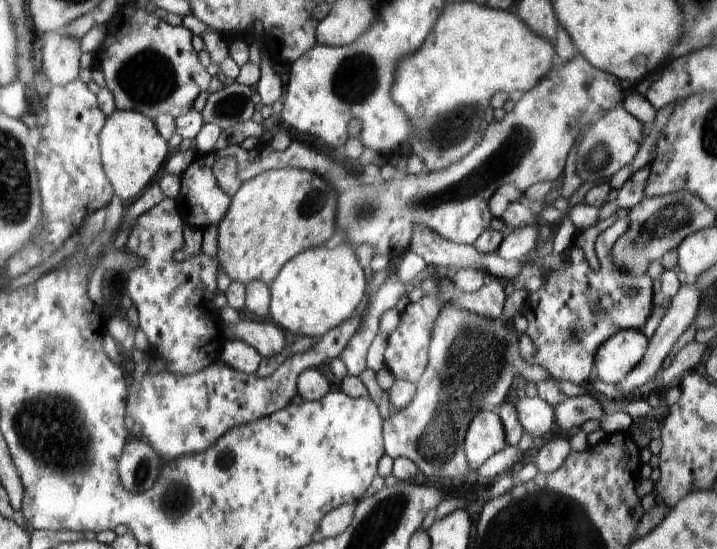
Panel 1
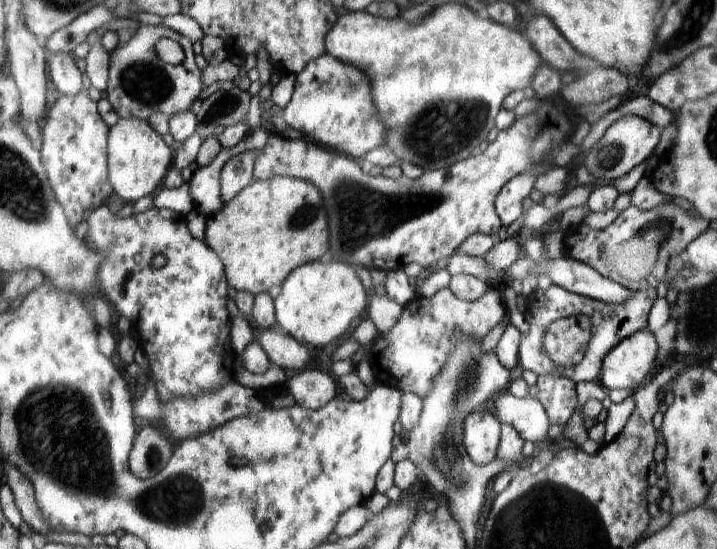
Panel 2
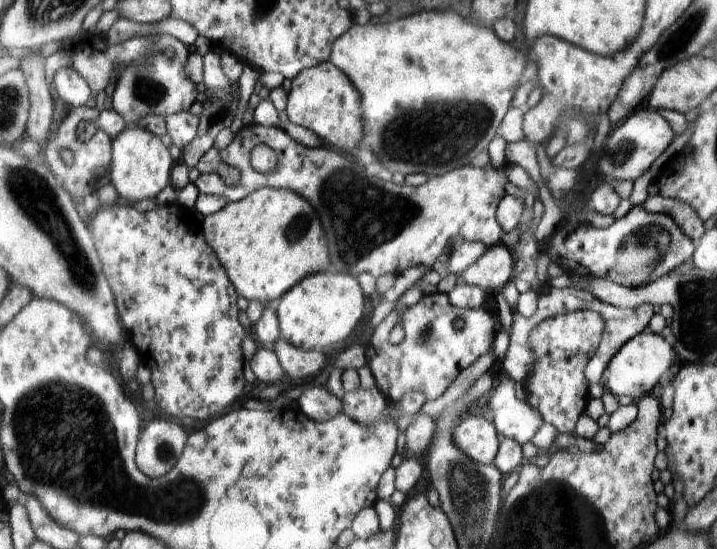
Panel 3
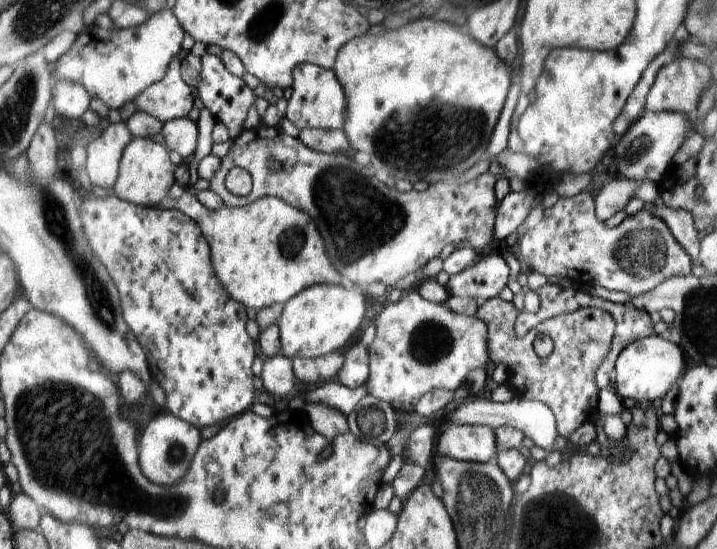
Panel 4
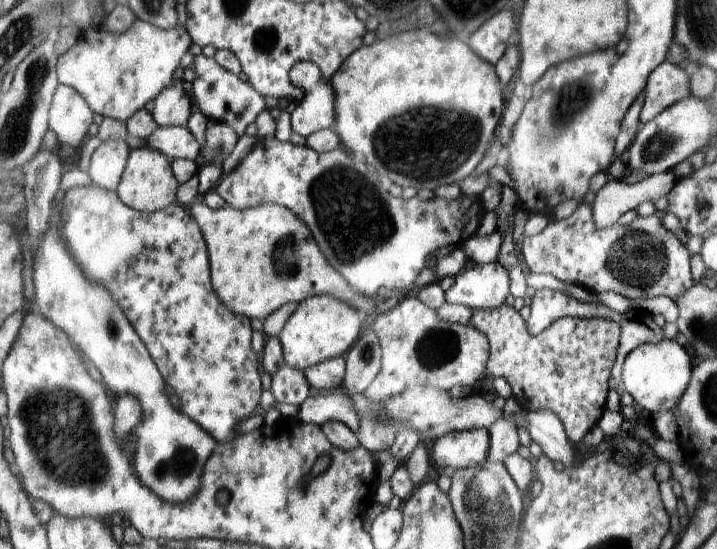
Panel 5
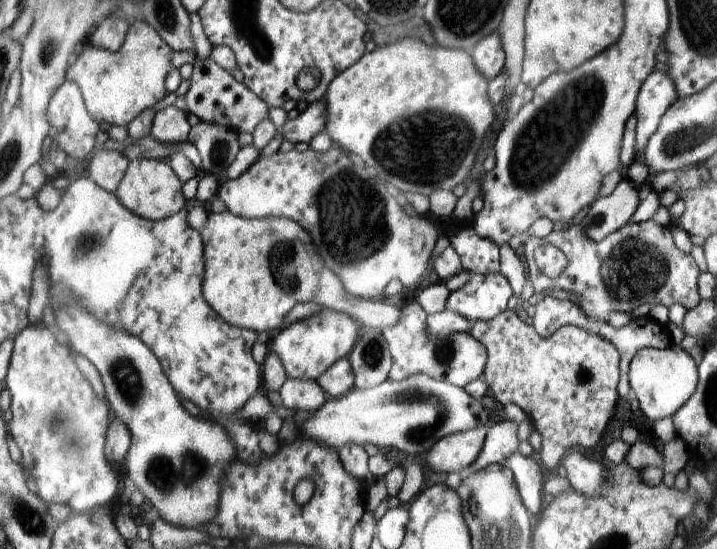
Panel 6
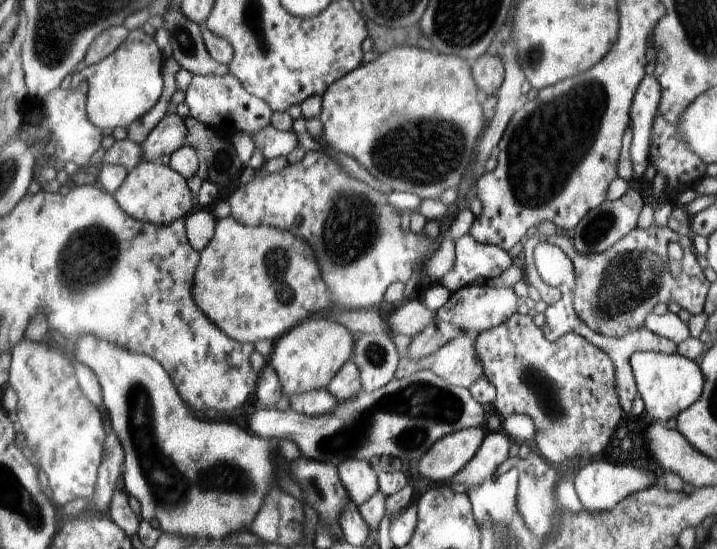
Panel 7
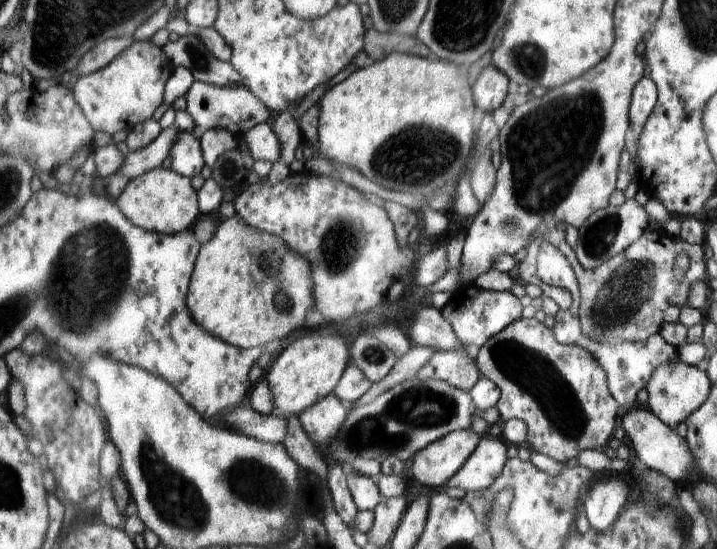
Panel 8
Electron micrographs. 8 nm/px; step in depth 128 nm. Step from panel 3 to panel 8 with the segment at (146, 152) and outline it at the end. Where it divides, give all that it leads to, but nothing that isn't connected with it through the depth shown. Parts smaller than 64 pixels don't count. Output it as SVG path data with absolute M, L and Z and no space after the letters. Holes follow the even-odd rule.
M162 167L130 179L115 202L136 226L167 235L186 230L201 211L198 210L199 202L196 202L196 189L191 179Z

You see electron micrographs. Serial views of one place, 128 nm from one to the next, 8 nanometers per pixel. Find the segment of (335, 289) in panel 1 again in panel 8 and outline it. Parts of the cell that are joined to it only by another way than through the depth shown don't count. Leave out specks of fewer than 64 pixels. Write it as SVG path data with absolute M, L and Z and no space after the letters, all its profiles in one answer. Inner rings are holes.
M300 331L298 338L291 337L277 350L264 375L273 394L274 412L286 420L298 418L315 402L334 394L336 385L346 372L346 364L348 348L340 336L310 336Z

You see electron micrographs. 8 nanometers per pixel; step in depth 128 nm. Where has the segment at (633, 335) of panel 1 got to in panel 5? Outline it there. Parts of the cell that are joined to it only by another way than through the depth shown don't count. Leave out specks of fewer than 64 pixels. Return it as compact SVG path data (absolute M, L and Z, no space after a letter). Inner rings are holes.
M664 339L658 344L646 343L636 348L624 361L623 389L655 417L679 404L691 382L694 367L695 363L690 362L682 345L676 344L673 339Z

